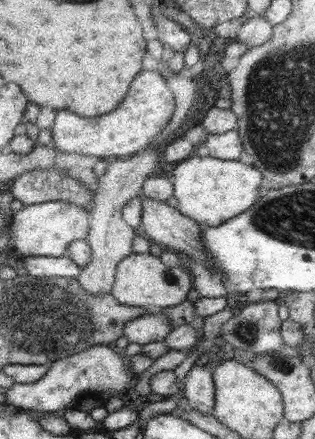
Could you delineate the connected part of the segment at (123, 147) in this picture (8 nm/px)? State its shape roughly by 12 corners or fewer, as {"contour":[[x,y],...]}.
{"contour":[[145,70],[113,114],[59,112],[63,153],[122,159],[169,126],[175,98]]}

